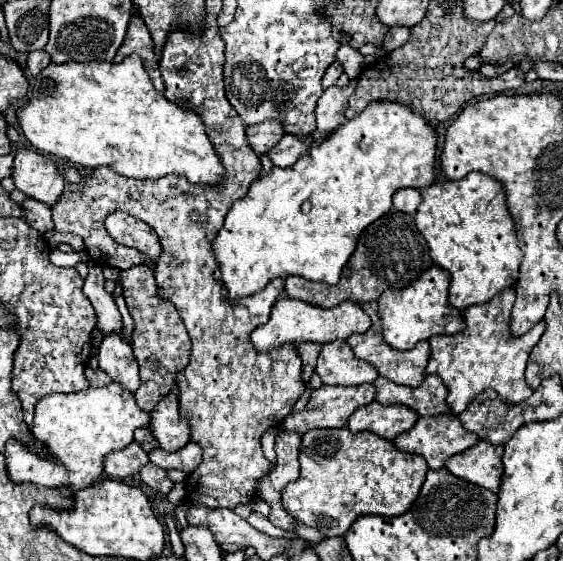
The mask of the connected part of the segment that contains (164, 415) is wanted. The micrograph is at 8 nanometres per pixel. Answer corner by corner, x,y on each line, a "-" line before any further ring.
171,391
151,411
151,429
165,451
179,451
189,443
189,423
179,415
179,397

